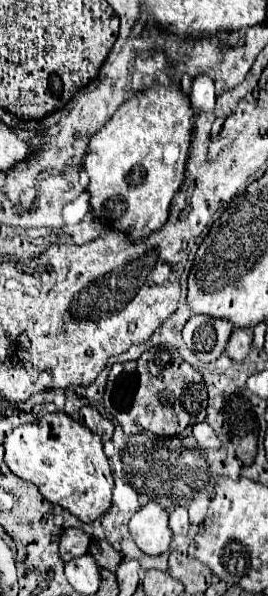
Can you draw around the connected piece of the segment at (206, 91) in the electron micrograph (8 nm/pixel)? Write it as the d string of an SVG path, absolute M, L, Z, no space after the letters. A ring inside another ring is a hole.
M200 74L194 78L192 92L190 92L190 102L194 110L212 110L216 102L216 92L214 92L214 80L206 74Z

